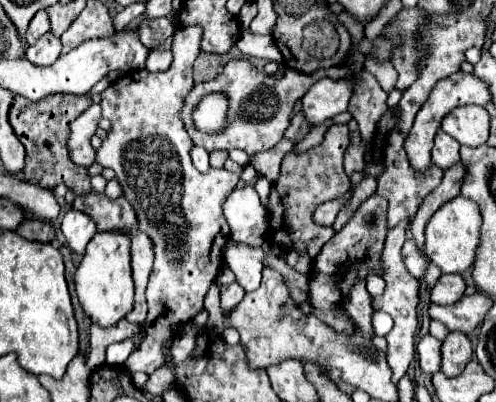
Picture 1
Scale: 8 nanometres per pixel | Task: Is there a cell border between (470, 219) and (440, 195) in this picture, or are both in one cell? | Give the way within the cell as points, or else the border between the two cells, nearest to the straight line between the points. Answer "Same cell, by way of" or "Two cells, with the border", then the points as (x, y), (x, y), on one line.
Two cells, with the border (423, 251), (426, 241), (425, 229), (427, 223), (435, 214), (435, 211), (438, 211), (443, 205), (446, 205), (460, 194)

